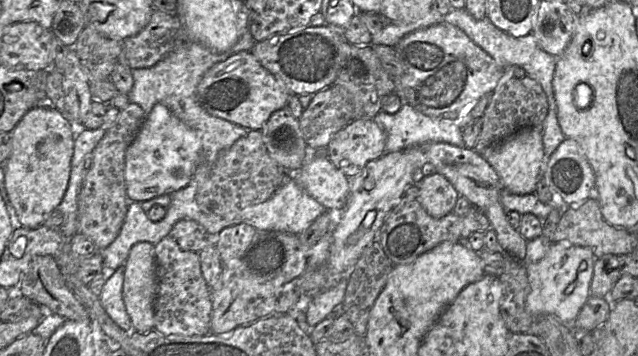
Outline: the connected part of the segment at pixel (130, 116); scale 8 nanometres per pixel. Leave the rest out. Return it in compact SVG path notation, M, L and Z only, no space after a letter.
M130 102L120 110L114 125L93 150L92 164L78 196L78 233L91 239L98 250L106 248L116 239L131 203L127 197L125 183L126 151L145 118L143 109Z

